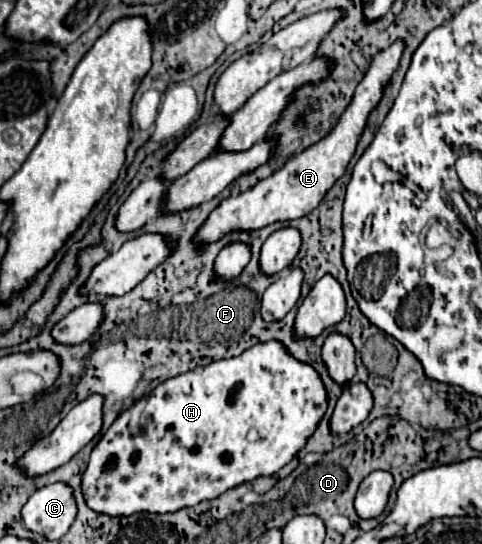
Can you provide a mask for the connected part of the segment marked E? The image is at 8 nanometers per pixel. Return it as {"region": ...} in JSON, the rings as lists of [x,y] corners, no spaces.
{"region":[[[397,39],[387,49],[379,51],[373,57],[365,77],[357,85],[349,107],[341,115],[339,123],[329,131],[329,135],[323,137],[321,141],[317,141],[315,145],[303,149],[301,153],[293,155],[279,171],[275,171],[267,179],[259,181],[255,187],[247,189],[245,193],[231,195],[229,199],[225,199],[209,215],[207,223],[203,223],[195,241],[209,243],[209,241],[217,241],[219,237],[223,237],[223,233],[231,233],[231,231],[239,231],[239,229],[243,229],[243,231],[261,229],[275,221],[289,221],[289,219],[309,215],[319,205],[319,201],[325,197],[325,193],[333,187],[333,183],[345,173],[345,169],[355,153],[355,147],[359,143],[359,137],[367,125],[367,117],[381,101],[383,89],[389,85],[391,75],[399,67],[399,59],[401,59],[403,51],[405,51],[405,43],[401,39]]]}

